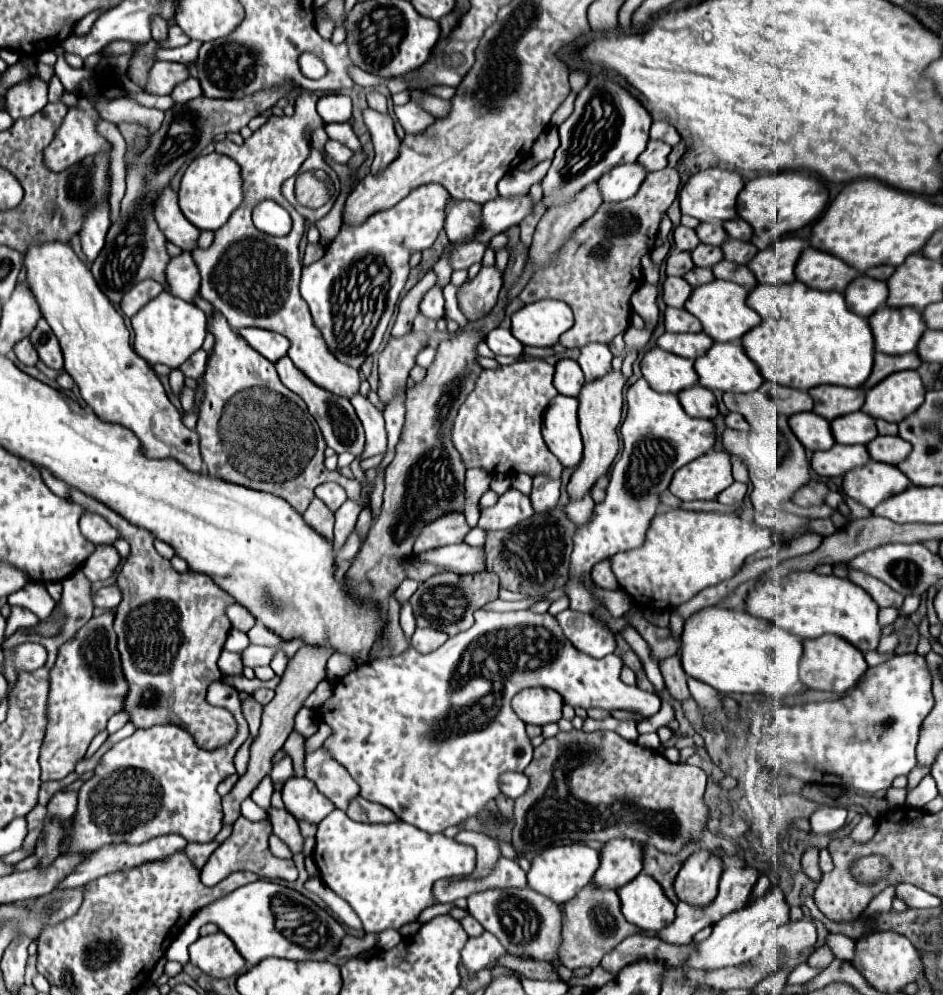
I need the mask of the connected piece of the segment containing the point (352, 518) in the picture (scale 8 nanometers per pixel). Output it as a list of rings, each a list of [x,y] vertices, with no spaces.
[[[347,500],[335,512],[335,550],[339,550],[345,544],[345,540],[349,538],[349,534],[353,532],[359,512],[361,512],[361,508],[351,500]]]

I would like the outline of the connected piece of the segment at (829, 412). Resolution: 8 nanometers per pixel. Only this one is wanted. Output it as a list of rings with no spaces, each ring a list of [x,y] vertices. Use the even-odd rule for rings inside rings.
[[[815,386],[809,390],[815,408],[819,416],[827,418],[829,422],[835,420],[837,416],[851,414],[855,410],[861,410],[865,402],[865,392],[863,388],[845,388],[845,386]]]

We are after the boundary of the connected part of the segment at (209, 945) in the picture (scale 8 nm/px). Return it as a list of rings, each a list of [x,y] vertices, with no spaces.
[[[223,932],[195,940],[189,946],[189,962],[213,978],[231,978],[245,968],[243,956]]]

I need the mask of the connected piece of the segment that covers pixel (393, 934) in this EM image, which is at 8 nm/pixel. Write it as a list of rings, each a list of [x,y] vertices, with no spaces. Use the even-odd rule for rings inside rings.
[[[388,929],[379,934],[377,947],[382,951],[387,951],[397,946],[401,940],[403,937],[397,930]]]

